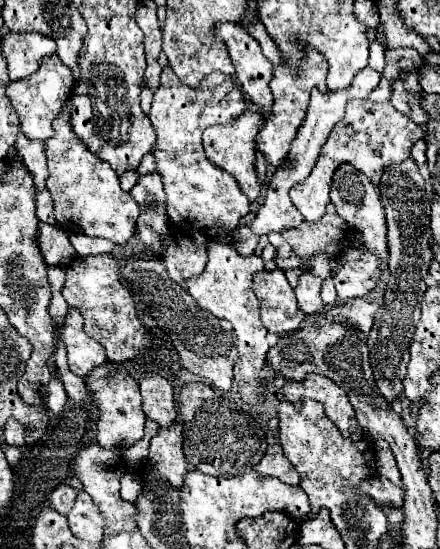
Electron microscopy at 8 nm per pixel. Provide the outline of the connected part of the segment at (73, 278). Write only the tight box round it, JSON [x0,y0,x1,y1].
[62,255,152,363]

